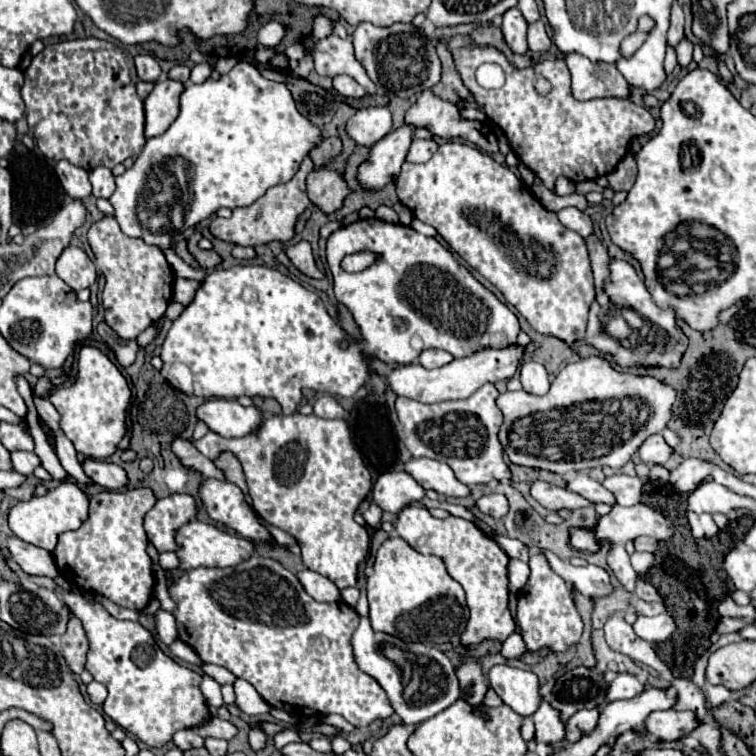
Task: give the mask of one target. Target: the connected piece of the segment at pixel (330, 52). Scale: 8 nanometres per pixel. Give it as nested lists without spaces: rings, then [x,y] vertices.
[[[336,35],[320,39],[310,49],[310,57],[314,59],[314,67],[316,67],[318,75],[322,75],[322,77],[348,75],[348,77],[356,79],[368,93],[376,91],[374,83],[366,75],[364,67],[356,61],[350,39],[340,39]]]

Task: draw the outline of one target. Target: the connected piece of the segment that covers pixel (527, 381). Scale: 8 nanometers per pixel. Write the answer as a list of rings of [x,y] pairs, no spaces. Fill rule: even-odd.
[[[524,361],[520,367],[520,381],[524,391],[532,395],[544,395],[550,389],[550,375],[542,363]]]

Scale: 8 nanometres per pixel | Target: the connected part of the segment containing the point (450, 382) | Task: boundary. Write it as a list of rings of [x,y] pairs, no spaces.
[[[506,347],[500,351],[494,349],[482,349],[470,357],[462,357],[462,359],[454,359],[452,363],[438,367],[438,369],[426,369],[420,363],[412,363],[412,365],[404,365],[404,367],[396,367],[386,375],[386,383],[388,387],[394,391],[394,395],[398,397],[408,397],[420,403],[438,403],[438,401],[450,401],[450,399],[466,399],[470,397],[478,387],[482,387],[484,383],[496,383],[502,379],[510,379],[516,369],[518,369],[518,361],[522,359],[522,347]]]

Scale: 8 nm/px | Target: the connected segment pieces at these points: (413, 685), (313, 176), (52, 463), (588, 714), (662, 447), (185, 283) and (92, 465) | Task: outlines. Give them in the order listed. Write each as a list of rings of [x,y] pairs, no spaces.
[[[360,617],[360,625],[352,633],[352,651],[356,665],[382,685],[394,711],[406,725],[418,725],[438,715],[460,697],[458,679],[450,659],[433,644],[406,643],[394,635],[378,633],[370,627],[368,617]]]
[[[330,167],[314,169],[308,175],[308,197],[314,205],[318,205],[326,215],[338,211],[342,207],[344,197],[350,193],[342,173]]]
[[[30,407],[30,411],[28,411],[26,419],[28,419],[30,431],[32,431],[34,443],[36,443],[34,453],[40,457],[42,467],[44,467],[44,469],[46,469],[46,471],[56,479],[56,481],[66,481],[70,475],[62,469],[62,465],[60,465],[60,461],[58,461],[58,457],[56,457],[54,449],[52,449],[52,447],[50,447],[50,443],[46,441],[46,435],[44,435],[44,431],[42,431],[42,429],[40,429],[40,425],[38,425],[38,415],[36,415],[34,407]]]
[[[580,709],[566,721],[566,739],[578,741],[582,733],[588,733],[596,727],[598,721],[598,709]]]
[[[650,435],[638,449],[638,457],[644,463],[664,465],[670,455],[672,455],[672,449],[666,445],[662,435]]]
[[[176,279],[174,281],[174,301],[182,303],[182,305],[190,305],[190,301],[194,299],[194,293],[198,289],[198,281],[190,281],[190,279]]]
[[[86,459],[84,461],[84,471],[94,479],[96,485],[102,485],[110,491],[118,491],[128,487],[128,475],[120,465],[106,463],[106,461],[96,461],[96,459]]]

